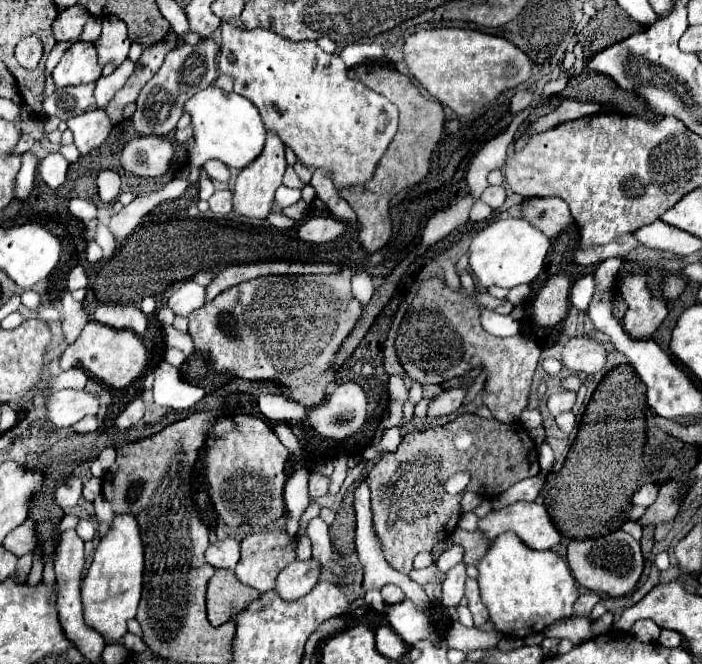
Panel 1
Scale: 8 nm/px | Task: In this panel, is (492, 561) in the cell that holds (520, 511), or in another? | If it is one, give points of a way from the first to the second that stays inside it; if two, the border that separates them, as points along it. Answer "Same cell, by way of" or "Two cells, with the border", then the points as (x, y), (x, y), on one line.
Two cells, with the border (488, 545), (491, 545), (501, 534), (511, 531), (517, 534), (523, 544), (526, 544), (533, 550), (554, 549)

